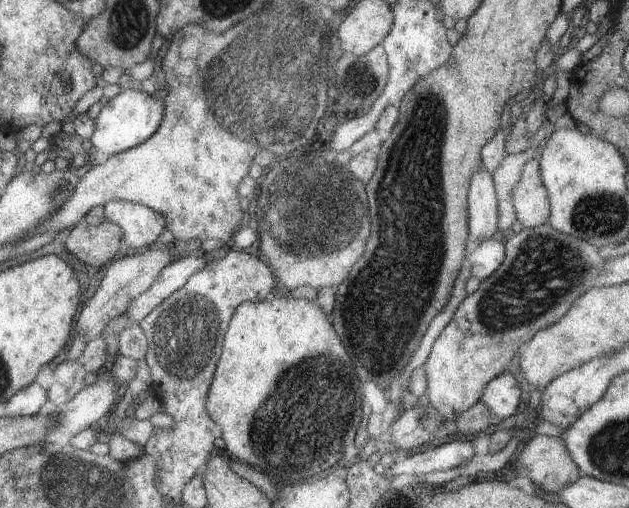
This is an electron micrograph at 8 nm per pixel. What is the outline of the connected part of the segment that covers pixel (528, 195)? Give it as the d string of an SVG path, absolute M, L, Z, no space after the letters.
M537 158L522 166L517 184L511 189L511 202L515 218L523 228L545 224L550 213L548 198L542 185Z

